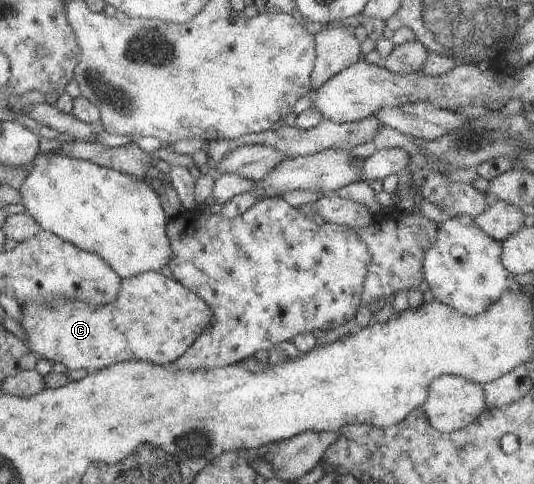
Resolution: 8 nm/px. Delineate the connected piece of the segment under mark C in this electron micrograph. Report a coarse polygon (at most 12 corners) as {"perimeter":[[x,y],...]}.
{"perimeter":[[166,272],[20,307],[28,349],[89,372],[173,364],[215,321]]}

